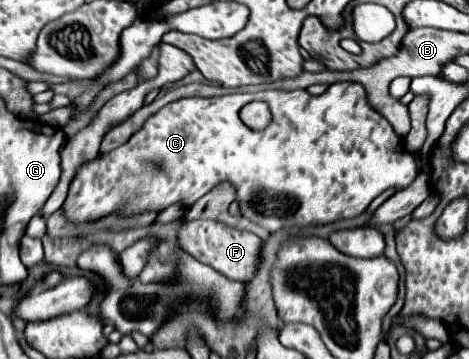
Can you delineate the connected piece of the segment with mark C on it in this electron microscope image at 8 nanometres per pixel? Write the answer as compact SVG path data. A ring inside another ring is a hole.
M337 82L321 96L311 96L307 90L265 90L257 94L183 98L171 102L153 114L123 146L81 166L71 182L63 210L71 222L97 220L111 212L161 212L167 204L175 202L191 206L217 186L217 182L229 180L237 190L241 214L261 224L265 230L275 232L279 228L329 224L355 218L365 212L383 190L403 190L415 180L415 176L415 158L405 150L403 140L395 134L383 114L367 102L365 88L353 82ZM253 100L267 102L273 114L271 124L259 132L247 128L239 120L239 110Z

